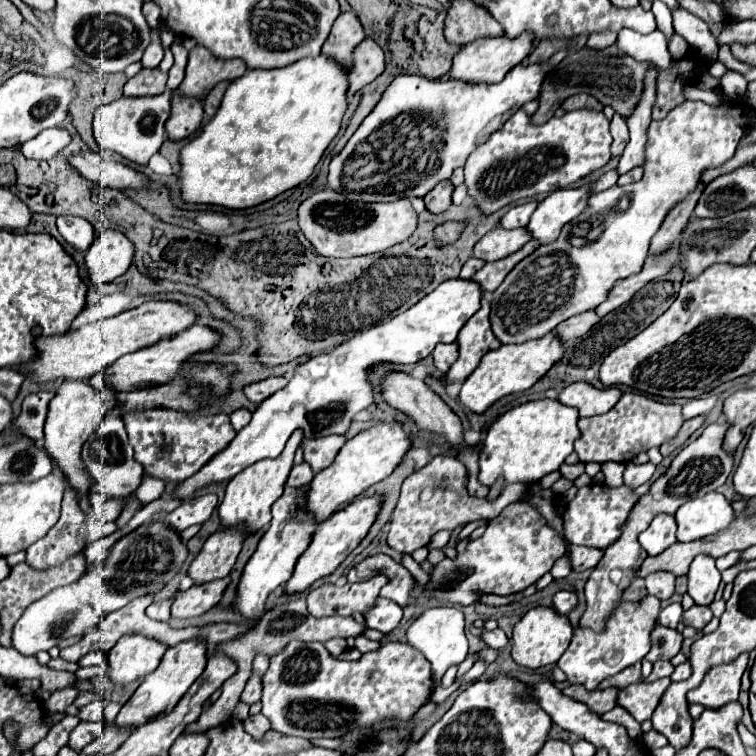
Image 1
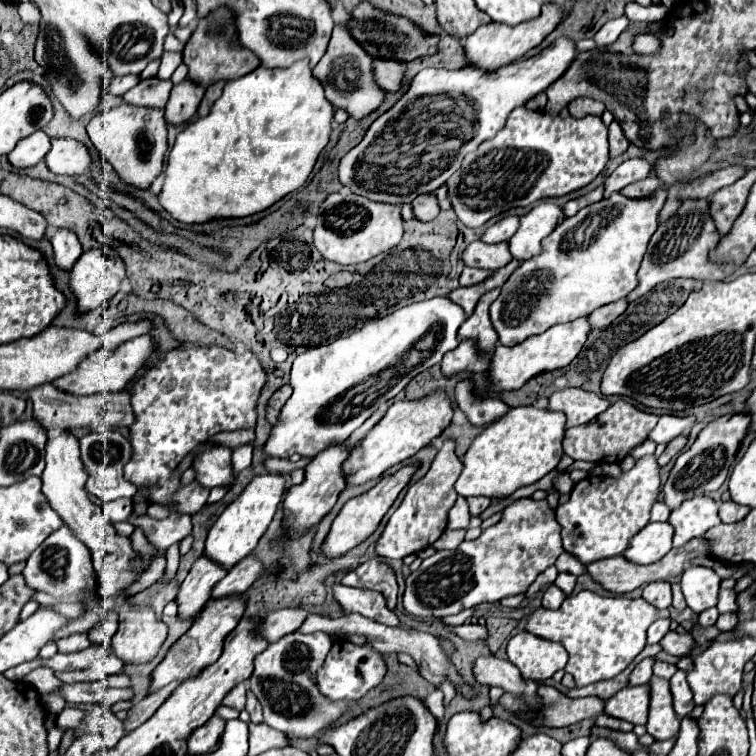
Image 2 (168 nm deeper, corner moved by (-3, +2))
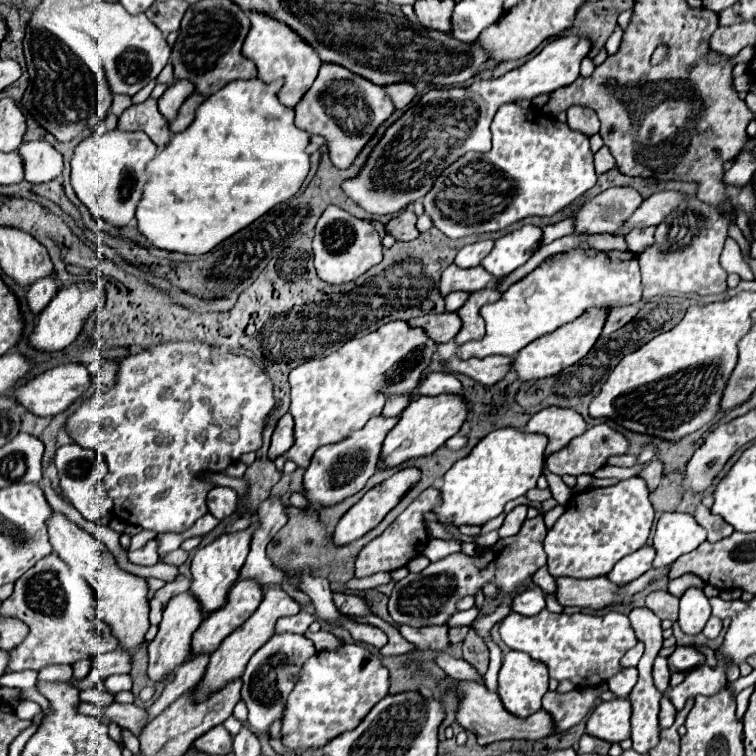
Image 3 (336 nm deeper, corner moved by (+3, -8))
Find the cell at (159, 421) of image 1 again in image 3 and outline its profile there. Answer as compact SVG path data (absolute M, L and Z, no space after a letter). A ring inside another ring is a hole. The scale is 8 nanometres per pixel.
M216 486L210 494L208 494L208 508L210 508L210 514L218 520L224 520L228 516L232 516L236 512L236 506L238 506L238 496L234 490L230 488L222 488L222 486Z

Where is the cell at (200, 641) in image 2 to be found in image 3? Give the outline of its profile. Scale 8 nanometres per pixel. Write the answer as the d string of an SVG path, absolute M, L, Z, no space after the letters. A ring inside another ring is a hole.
M238 580L230 594L224 608L212 612L204 618L200 628L194 632L192 638L192 656L214 652L220 646L220 640L232 632L232 628L238 628L262 602L262 586L256 580Z

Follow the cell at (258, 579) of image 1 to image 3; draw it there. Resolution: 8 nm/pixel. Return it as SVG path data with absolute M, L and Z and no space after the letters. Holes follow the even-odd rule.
M372 416L372 420L366 422L364 428L354 430L348 438L328 444L316 450L306 474L304 474L304 496L318 506L332 506L342 502L348 496L354 496L360 492L368 478L378 470L380 462L380 450L386 434L396 426L398 418L386 418L386 416Z

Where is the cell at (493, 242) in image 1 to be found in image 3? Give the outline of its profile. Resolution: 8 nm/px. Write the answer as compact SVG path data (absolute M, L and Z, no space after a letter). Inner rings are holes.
M452 264L442 272L438 292L442 296L448 296L450 292L460 292L460 290L462 292L476 292L486 286L492 286L492 282L494 282L492 276L488 276L488 272L484 272L484 268L480 268L480 266L462 270Z

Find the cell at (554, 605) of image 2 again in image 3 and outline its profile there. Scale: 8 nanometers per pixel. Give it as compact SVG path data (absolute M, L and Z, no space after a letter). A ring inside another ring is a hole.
M528 588L524 592L518 592L512 600L512 610L522 616L536 616L544 606L544 592L540 592L540 588Z

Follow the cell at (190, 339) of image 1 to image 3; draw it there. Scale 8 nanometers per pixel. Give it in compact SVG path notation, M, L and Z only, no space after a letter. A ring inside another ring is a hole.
M60 364L60 366L54 366L38 376L34 376L26 384L22 384L20 388L16 388L12 398L34 416L56 416L56 414L64 412L76 398L80 398L90 388L90 384L92 384L92 374L88 372L86 366Z

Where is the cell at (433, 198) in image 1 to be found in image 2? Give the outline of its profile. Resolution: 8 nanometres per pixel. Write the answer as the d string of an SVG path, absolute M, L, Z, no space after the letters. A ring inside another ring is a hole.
M432 192L418 196L418 198L412 202L412 206L414 206L414 216L416 216L418 220L422 220L422 222L434 220L434 218L440 214L438 198L436 198L436 194L432 194Z

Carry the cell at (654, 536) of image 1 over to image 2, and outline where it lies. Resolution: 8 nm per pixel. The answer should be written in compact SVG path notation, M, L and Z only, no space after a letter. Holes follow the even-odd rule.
M650 522L642 528L626 548L624 558L638 564L652 564L672 550L674 526L670 522Z

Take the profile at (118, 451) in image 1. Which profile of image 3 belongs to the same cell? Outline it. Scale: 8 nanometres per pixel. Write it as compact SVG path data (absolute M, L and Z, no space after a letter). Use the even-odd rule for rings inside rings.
M68 444L68 446L60 446L56 450L56 468L58 468L58 478L60 478L60 488L64 492L64 496L68 498L68 502L86 518L96 522L100 516L110 514L112 510L112 500L108 500L108 496L102 496L96 492L96 484L100 482L100 478L106 472L106 464L96 458L96 452L92 450L84 450L78 444Z

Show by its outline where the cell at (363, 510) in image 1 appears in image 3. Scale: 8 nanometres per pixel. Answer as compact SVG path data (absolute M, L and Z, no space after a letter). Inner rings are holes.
M404 468L404 470L398 470L394 476L390 476L388 480L384 480L380 486L374 486L372 490L368 490L342 518L340 522L336 524L336 530L334 530L334 544L342 546L342 544L348 544L352 540L358 540L362 538L366 532L370 532L372 528L376 528L382 518L402 500L402 496L412 490L420 480L420 470L418 468Z

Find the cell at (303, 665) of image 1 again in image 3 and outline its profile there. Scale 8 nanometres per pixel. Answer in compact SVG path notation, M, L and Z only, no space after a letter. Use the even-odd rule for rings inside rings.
M274 634L246 664L246 670L242 674L242 700L248 706L248 724L254 730L268 732L270 724L274 720L280 720L280 712L284 712L284 700L288 698L288 692L292 692L298 672L302 664L314 656L314 644L304 638L302 634Z

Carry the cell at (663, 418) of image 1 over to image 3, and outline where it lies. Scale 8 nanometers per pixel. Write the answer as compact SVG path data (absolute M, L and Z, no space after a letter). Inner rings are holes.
M600 422L588 428L582 436L572 440L560 452L554 452L546 466L550 472L564 476L580 476L580 474L594 474L598 468L606 464L606 460L614 454L624 454L628 450L628 440L612 430L606 422Z

